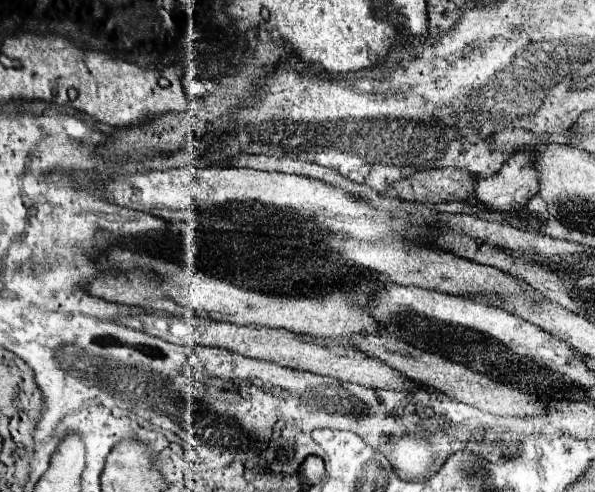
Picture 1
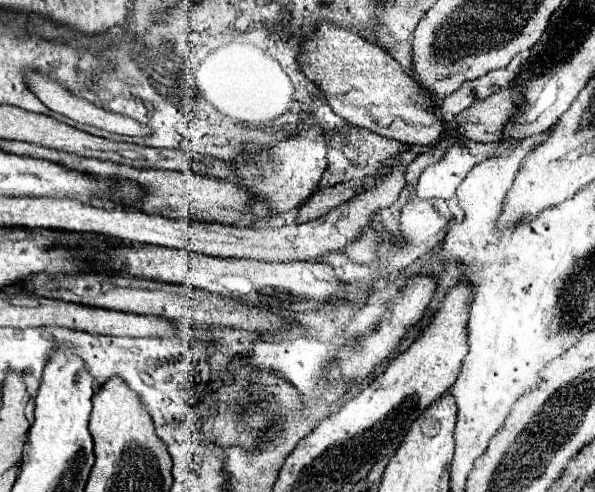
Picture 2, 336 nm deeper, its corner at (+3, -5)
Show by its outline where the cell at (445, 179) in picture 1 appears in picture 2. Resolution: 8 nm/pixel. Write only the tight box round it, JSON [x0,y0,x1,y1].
[297,184,355,222]

